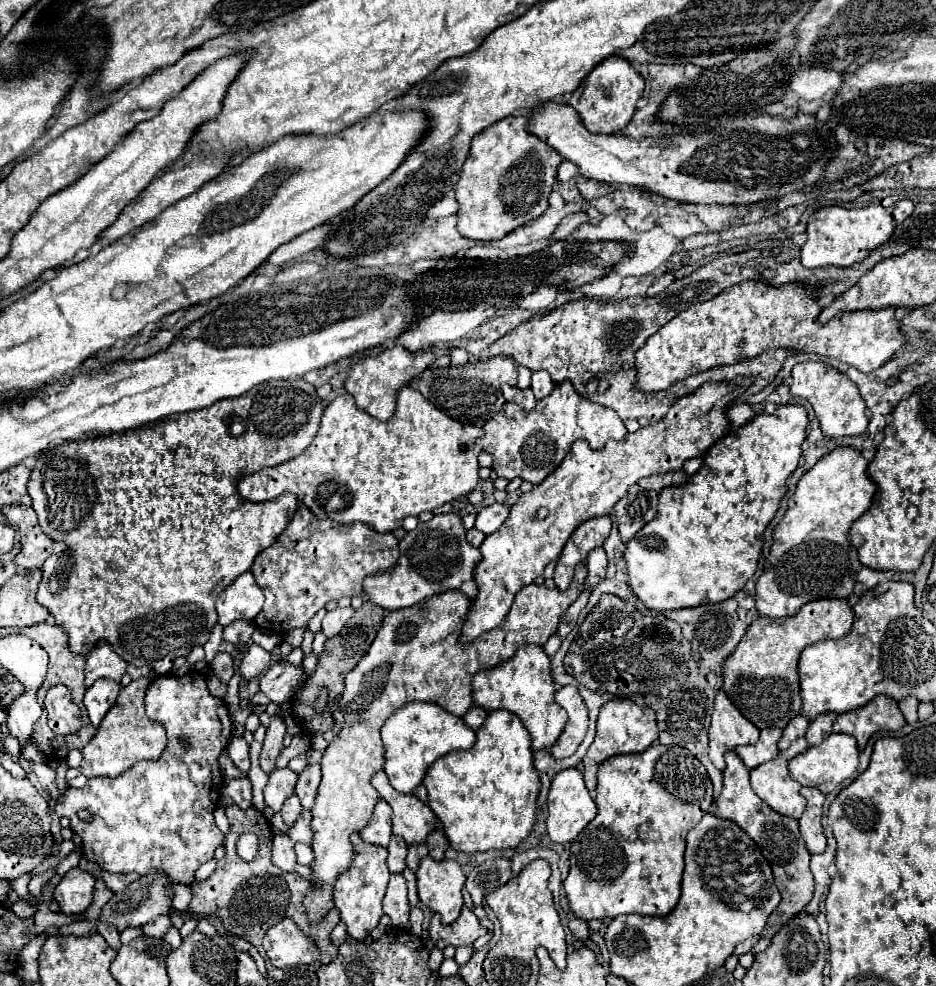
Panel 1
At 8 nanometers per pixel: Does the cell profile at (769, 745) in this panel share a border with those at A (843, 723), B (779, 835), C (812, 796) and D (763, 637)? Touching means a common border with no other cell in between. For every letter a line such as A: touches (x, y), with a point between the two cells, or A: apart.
A: apart
B: touches (741, 759)
C: apart
D: touches (771, 727)

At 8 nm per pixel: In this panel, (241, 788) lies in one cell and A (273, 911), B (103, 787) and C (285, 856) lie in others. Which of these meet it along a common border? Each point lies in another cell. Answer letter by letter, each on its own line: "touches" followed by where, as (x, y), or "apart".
A: touches (241, 807)
B: touches (222, 788)
C: apart

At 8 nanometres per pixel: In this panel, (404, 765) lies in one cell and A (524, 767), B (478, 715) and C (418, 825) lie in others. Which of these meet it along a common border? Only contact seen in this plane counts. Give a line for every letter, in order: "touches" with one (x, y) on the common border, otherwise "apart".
A: touches (449, 753)
B: touches (467, 725)
C: touches (394, 787)

